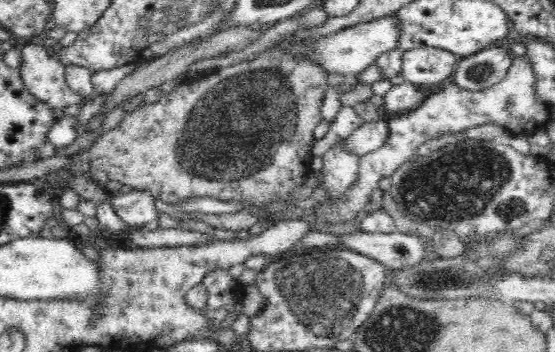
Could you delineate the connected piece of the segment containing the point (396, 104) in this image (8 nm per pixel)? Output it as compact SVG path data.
M407 81L400 85L393 85L384 95L385 104L381 108L381 116L387 119L410 112L420 106L427 95L425 89Z

